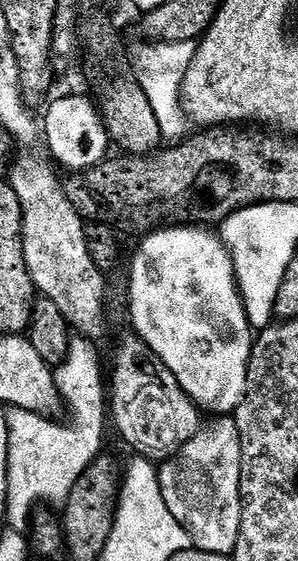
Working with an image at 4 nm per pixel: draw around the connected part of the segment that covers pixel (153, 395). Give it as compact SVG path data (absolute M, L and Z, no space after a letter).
M138 338L124 340L120 349L116 352L116 369L110 376L110 420L116 423L120 436L145 458L151 458L156 462L163 462L180 452L192 438L194 438L202 427L201 409L178 386L174 374L164 364L161 364L148 348Z

